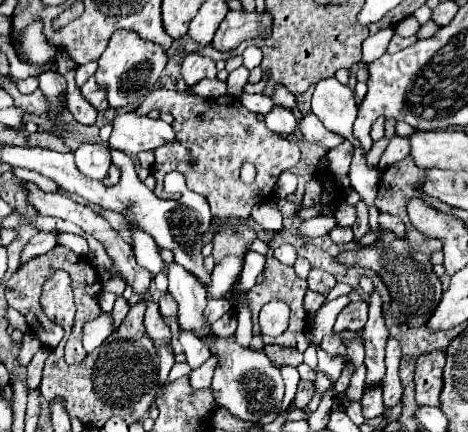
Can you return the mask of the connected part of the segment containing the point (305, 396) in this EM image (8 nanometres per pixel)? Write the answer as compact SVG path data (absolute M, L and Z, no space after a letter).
M300 380L300 386L298 386L298 392L296 392L296 406L298 408L304 408L314 396L314 386L306 380Z

